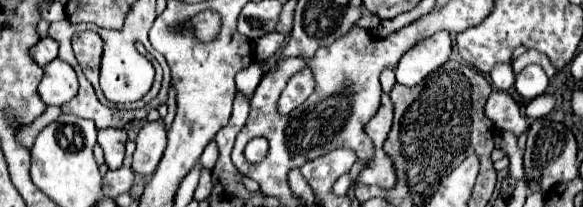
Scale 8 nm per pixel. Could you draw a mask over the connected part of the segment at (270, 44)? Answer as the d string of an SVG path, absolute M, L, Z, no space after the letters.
M272 32L272 34L266 34L264 38L260 38L256 44L254 44L254 54L258 60L268 60L272 56L276 56L280 52L284 44L284 36L278 34L278 32Z

